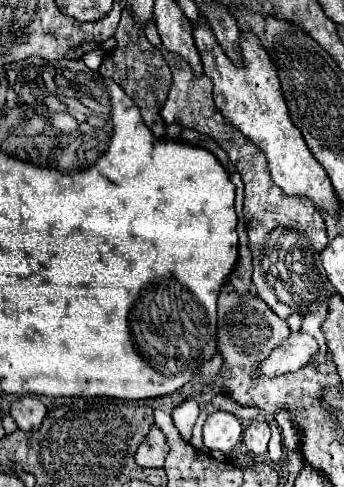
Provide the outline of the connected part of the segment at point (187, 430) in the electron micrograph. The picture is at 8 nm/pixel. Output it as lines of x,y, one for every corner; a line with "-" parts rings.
189,397
173,411
171,416
175,420
181,436
191,438
193,424
199,416
199,405
194,398

